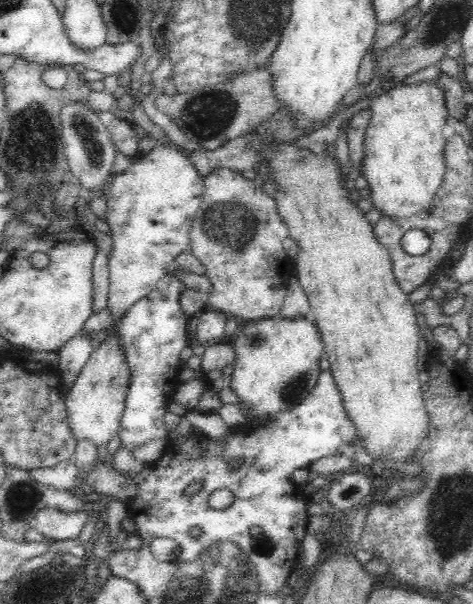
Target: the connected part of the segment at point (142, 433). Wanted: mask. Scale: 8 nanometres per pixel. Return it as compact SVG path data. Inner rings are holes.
M163 276L145 297L135 301L122 315L115 326L95 332L94 345L103 345L109 337L120 341L126 365L130 371L129 389L118 429L121 446L135 451L137 447L149 445L153 440L161 439L169 433L163 416L166 406L174 401L175 390L183 383L182 361L180 354L187 346L187 328L190 317L179 305L179 293L184 289L177 276Z

